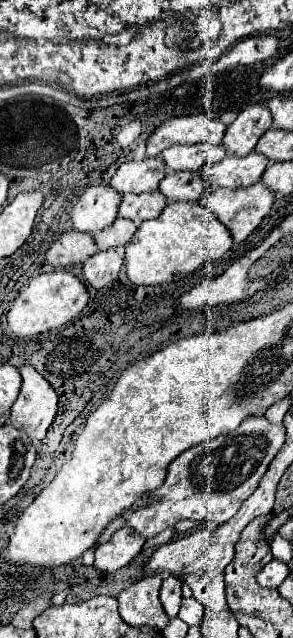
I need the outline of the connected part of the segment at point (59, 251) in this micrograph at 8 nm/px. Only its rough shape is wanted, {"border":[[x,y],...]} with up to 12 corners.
{"border":[[70,231],[50,245],[52,267],[84,263],[98,249],[92,235]]}

